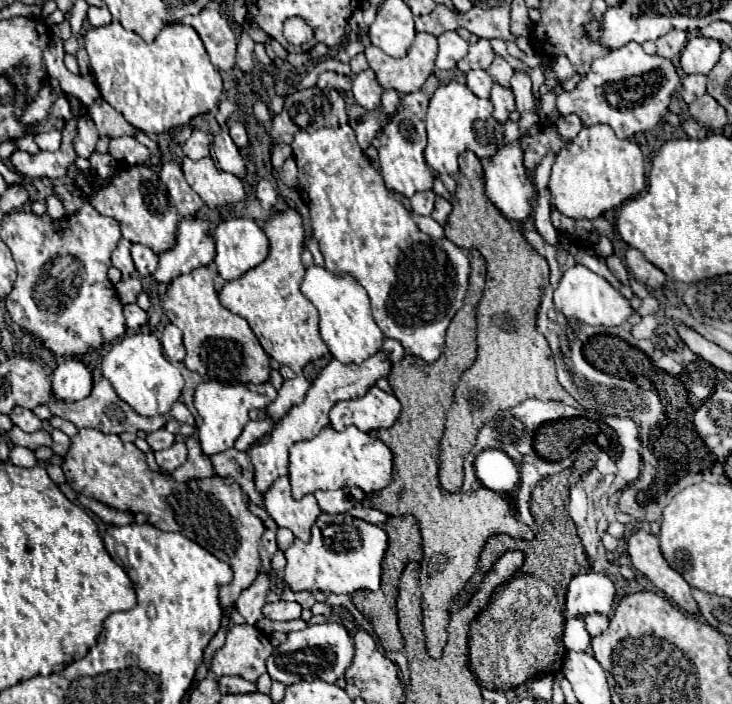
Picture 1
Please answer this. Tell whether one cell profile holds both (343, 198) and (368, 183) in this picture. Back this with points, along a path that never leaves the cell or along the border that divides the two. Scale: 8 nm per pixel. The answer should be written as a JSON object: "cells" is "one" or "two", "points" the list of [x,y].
{"cells":"one","points":[[350,179]]}

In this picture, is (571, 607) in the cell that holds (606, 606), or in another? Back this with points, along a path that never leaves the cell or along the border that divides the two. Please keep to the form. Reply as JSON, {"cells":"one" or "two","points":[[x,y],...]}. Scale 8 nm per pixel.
{"cells":"one","points":[[573,606]]}

